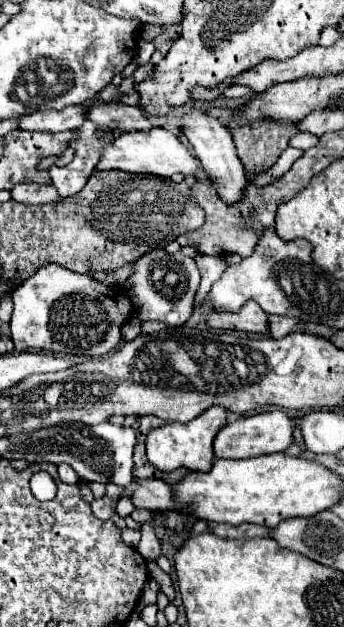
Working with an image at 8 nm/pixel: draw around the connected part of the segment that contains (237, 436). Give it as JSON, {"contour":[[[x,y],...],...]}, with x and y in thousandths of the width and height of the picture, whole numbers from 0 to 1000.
{"contour":[[[770,656],[730,665],[701,665],[677,675],[660,675],[625,697],[619,716],[625,729],[642,732],[718,732],[718,729],[753,729],[782,722],[817,722],[852,707],[852,668],[840,668],[823,656]]]}

